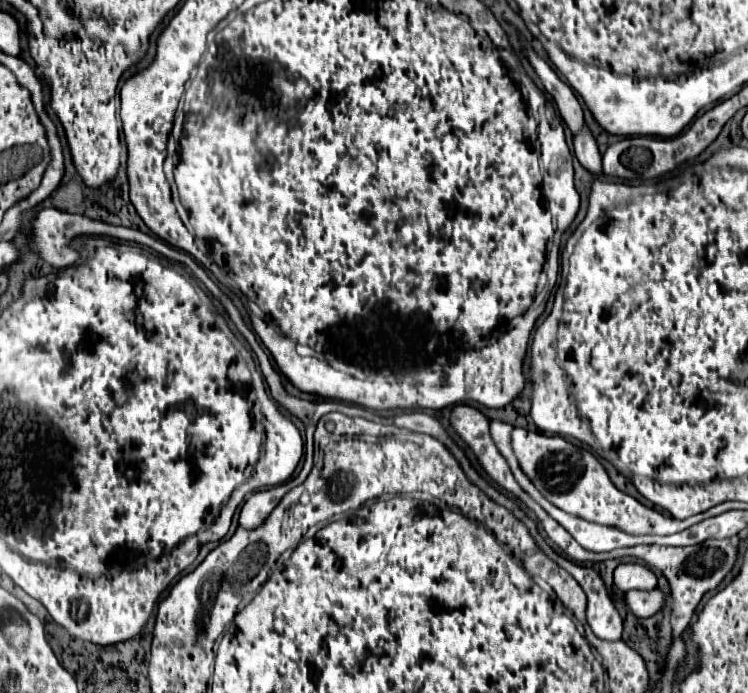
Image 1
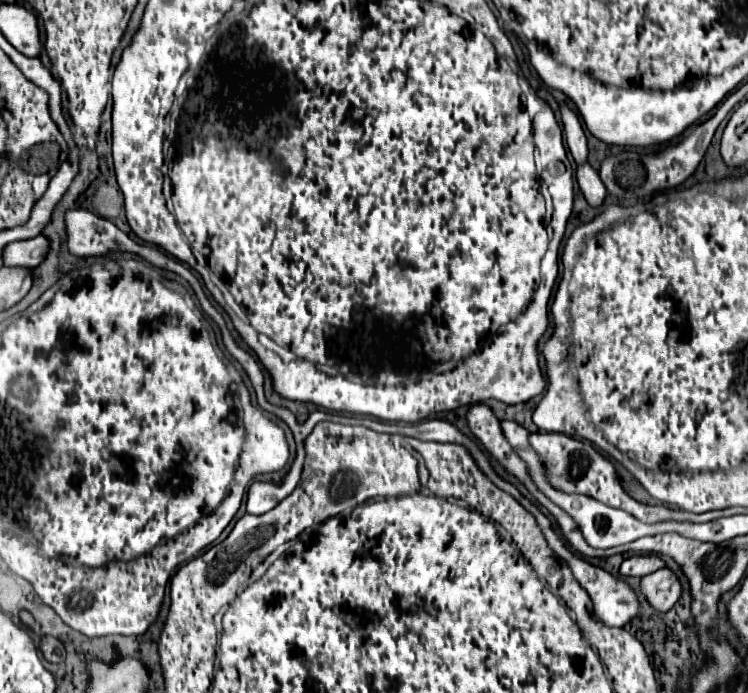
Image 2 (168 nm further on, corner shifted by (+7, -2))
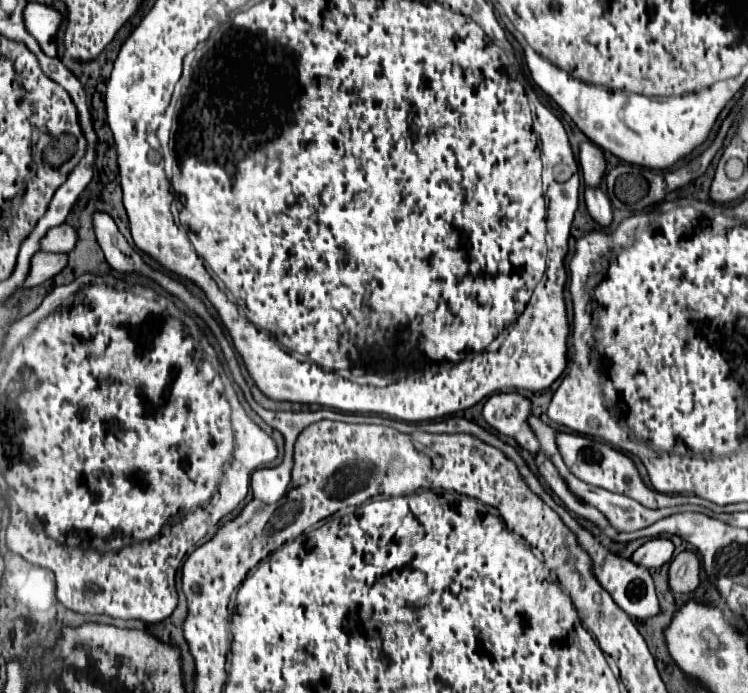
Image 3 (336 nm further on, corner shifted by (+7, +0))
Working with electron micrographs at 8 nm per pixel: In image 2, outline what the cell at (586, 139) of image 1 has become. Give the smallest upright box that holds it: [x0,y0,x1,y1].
[576,164,606,208]

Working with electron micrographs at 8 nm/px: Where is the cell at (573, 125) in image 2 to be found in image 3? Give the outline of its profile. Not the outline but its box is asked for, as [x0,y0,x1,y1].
[578,140,606,186]

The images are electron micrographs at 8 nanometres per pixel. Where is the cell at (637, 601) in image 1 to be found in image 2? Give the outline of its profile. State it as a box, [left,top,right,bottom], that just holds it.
[640,568,682,612]

